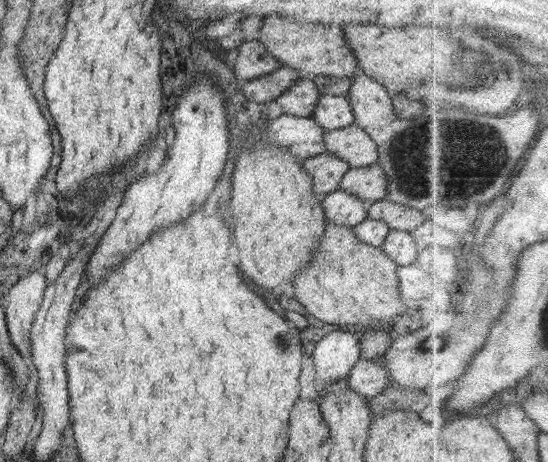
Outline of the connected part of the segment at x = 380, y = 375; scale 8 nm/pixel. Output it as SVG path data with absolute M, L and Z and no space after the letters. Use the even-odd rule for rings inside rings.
M360 359L347 378L350 389L370 400L381 394L390 384L390 371L381 361Z

